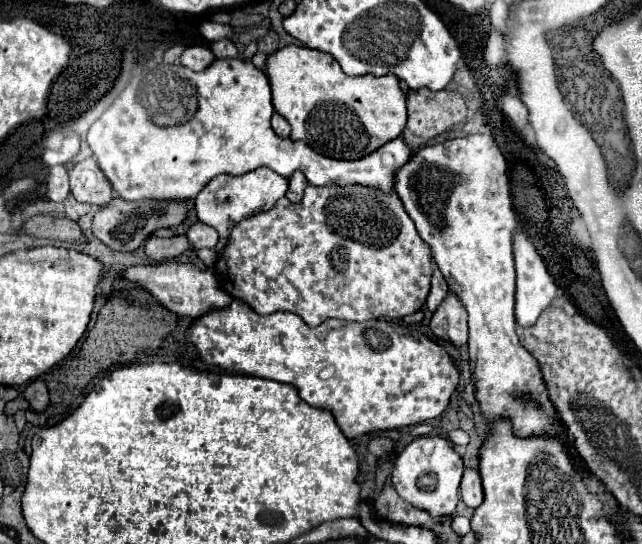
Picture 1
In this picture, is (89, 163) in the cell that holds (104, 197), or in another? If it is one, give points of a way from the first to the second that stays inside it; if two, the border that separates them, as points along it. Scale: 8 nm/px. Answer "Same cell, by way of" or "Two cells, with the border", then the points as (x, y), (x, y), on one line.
Same cell, by way of (104, 195), (99, 178)

